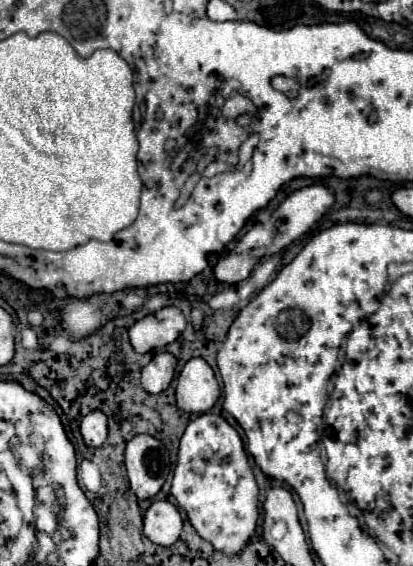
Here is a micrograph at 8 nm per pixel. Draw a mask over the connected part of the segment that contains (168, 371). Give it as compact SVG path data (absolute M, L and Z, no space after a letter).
M169 352L155 354L153 360L143 368L143 374L141 374L143 390L149 394L163 392L175 376L175 366L177 366L177 358L173 354Z

